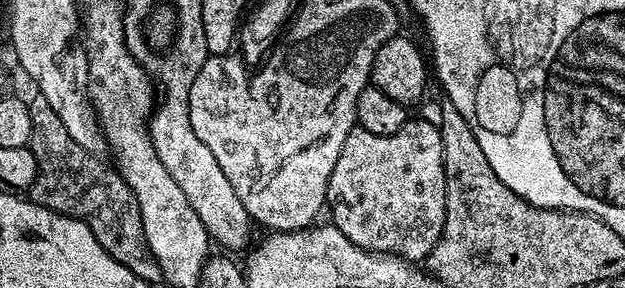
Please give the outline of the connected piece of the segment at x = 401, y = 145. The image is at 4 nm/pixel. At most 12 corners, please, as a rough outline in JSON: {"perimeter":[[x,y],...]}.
{"perimeter":[[351,129],[330,223],[367,252],[423,262],[446,193],[439,129]]}

